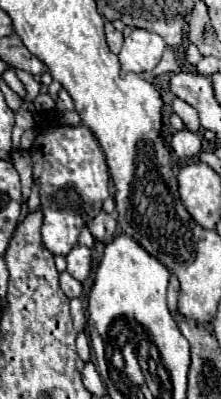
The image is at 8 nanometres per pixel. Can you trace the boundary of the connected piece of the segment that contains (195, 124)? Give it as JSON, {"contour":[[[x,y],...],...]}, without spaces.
{"contour":[[[175,99],[173,101],[173,111],[183,119],[183,123],[185,123],[185,127],[189,129],[189,131],[199,131],[199,115],[197,115],[197,111],[189,105],[189,103],[185,103],[183,99]]]}

